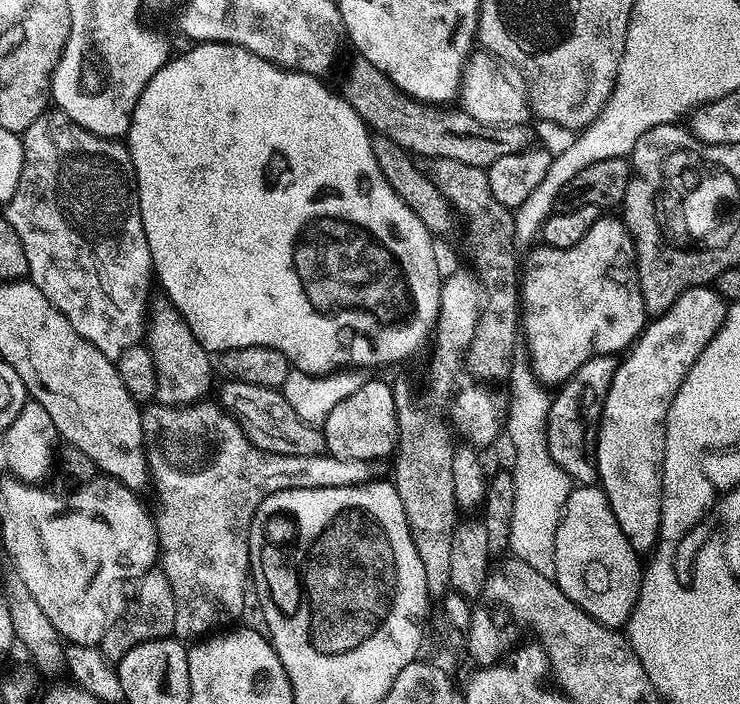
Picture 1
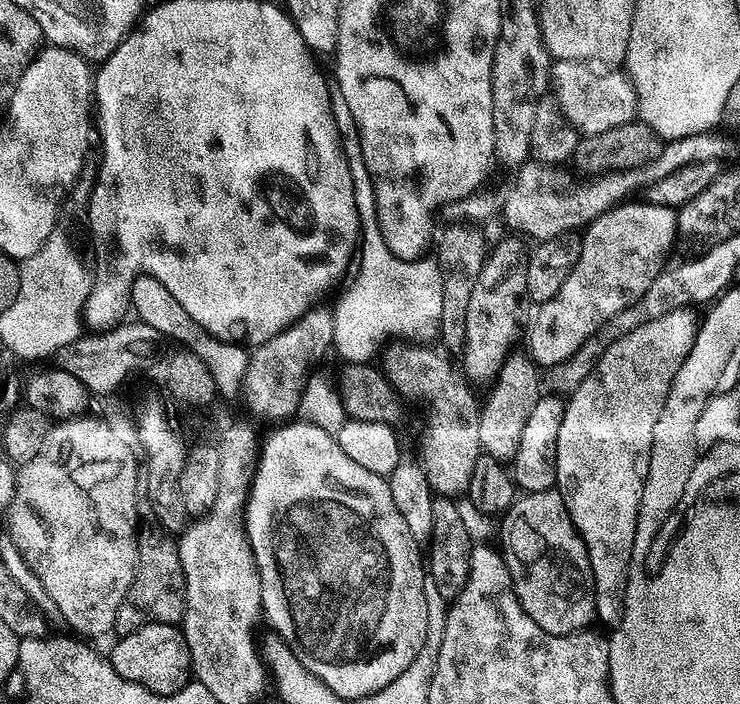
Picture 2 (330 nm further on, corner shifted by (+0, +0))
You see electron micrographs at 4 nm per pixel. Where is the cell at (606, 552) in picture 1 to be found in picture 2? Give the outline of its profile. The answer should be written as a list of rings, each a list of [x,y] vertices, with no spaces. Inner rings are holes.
[[[547,488],[541,492],[525,492],[517,495],[503,513],[504,521],[498,524],[499,551],[512,579],[522,610],[542,630],[555,636],[568,636],[589,627],[596,620],[596,590],[592,582],[592,567],[580,531],[568,513],[563,491]]]

